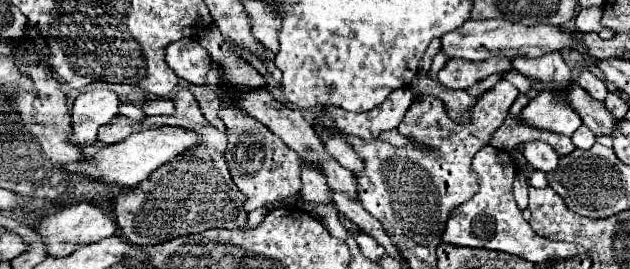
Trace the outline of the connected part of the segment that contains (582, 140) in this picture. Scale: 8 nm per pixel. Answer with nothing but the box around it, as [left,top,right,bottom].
[571,125,597,149]

